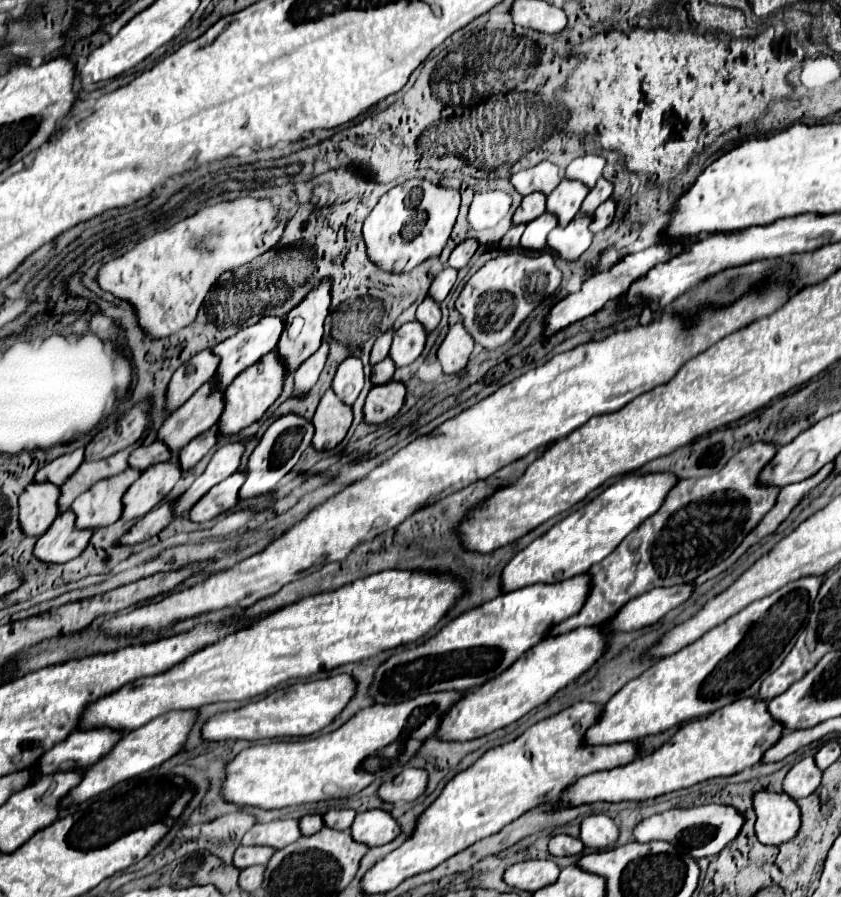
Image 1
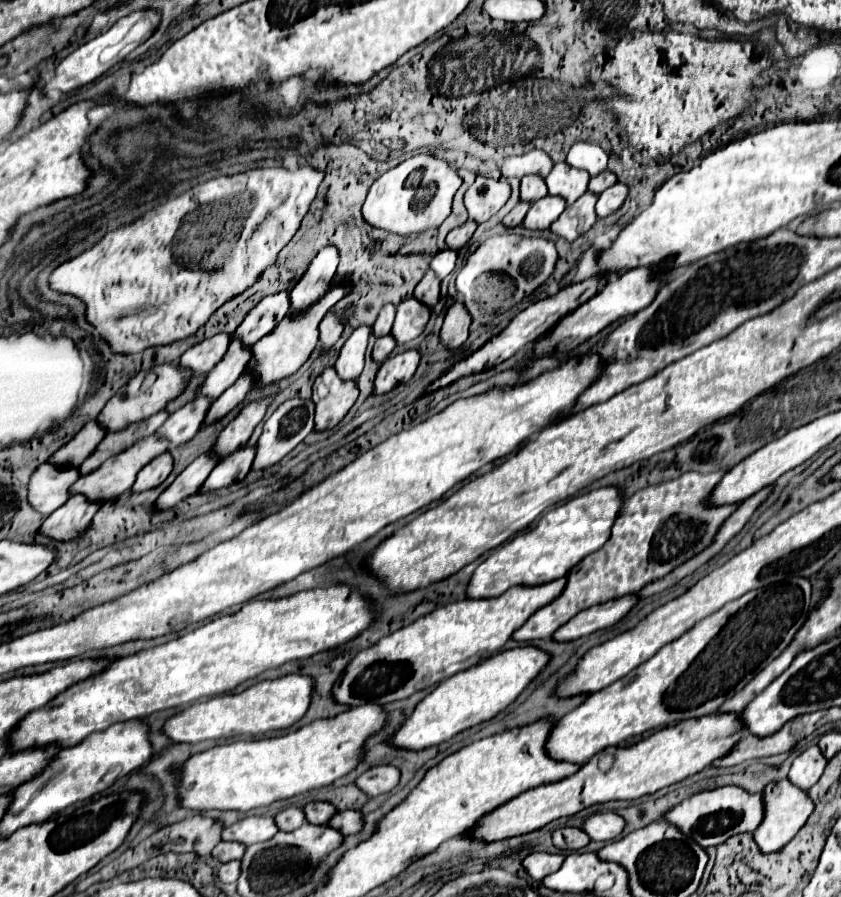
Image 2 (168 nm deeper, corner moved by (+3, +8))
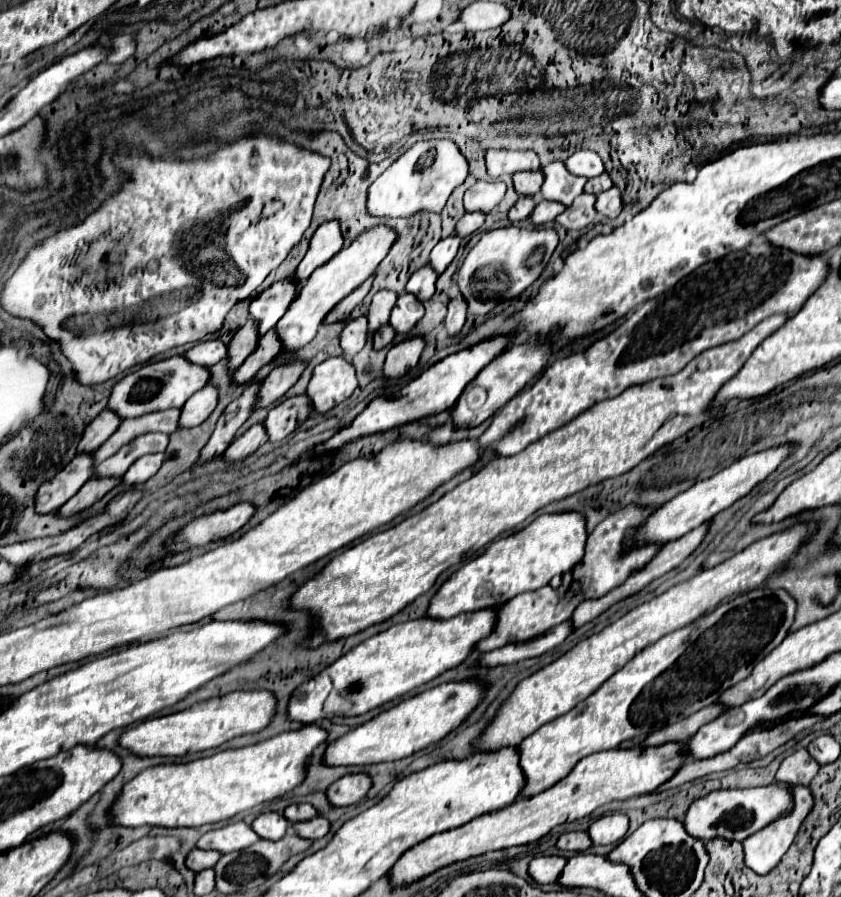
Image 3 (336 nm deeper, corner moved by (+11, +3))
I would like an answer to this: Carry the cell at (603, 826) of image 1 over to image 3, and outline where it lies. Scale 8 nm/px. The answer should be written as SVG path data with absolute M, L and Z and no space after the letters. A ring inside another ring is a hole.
M613 813L607 817L597 819L595 823L591 823L589 827L589 837L593 841L593 845L609 845L609 843L617 843L625 837L629 827L629 819L621 813Z

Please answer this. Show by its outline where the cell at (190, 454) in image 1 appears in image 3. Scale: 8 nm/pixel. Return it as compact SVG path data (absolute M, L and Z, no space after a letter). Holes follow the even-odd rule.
M269 329L261 339L257 349L245 359L245 363L233 373L233 385L245 385L249 381L253 381L253 377L259 373L259 369L263 369L265 365L269 365L281 351L281 341L277 337L275 329Z

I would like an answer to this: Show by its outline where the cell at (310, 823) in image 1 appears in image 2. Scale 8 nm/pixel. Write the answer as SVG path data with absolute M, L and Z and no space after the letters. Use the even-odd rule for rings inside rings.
M285 808L281 810L277 816L275 816L275 824L279 830L283 832L291 832L291 830L297 830L301 824L305 822L305 814L301 808Z

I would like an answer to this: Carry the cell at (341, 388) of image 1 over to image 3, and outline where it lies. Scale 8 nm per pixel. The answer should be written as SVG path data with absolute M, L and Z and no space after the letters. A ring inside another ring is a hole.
M361 315L357 319L351 319L341 331L343 359L351 363L353 357L363 349L365 341L367 341L367 317Z

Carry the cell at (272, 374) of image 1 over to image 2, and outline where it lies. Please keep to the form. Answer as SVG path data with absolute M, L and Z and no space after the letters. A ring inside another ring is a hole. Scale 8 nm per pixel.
M335 274L331 288L327 290L325 296L321 296L321 300L317 300L315 304L305 308L303 312L289 312L269 336L265 336L257 344L253 344L253 360L249 362L247 370L257 368L257 384L281 380L283 376L297 372L309 360L311 352L315 350L315 346L319 342L319 322L329 312L329 308L333 308L341 298L345 298L349 294L351 288L353 288L351 274Z

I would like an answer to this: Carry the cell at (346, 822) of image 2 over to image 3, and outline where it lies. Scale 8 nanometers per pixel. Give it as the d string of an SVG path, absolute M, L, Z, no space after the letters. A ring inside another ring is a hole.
M317 815L313 817L311 821L303 821L303 823L295 823L295 829L297 829L297 835L299 837L307 837L307 839L321 839L329 833L331 829L331 823L329 819Z

